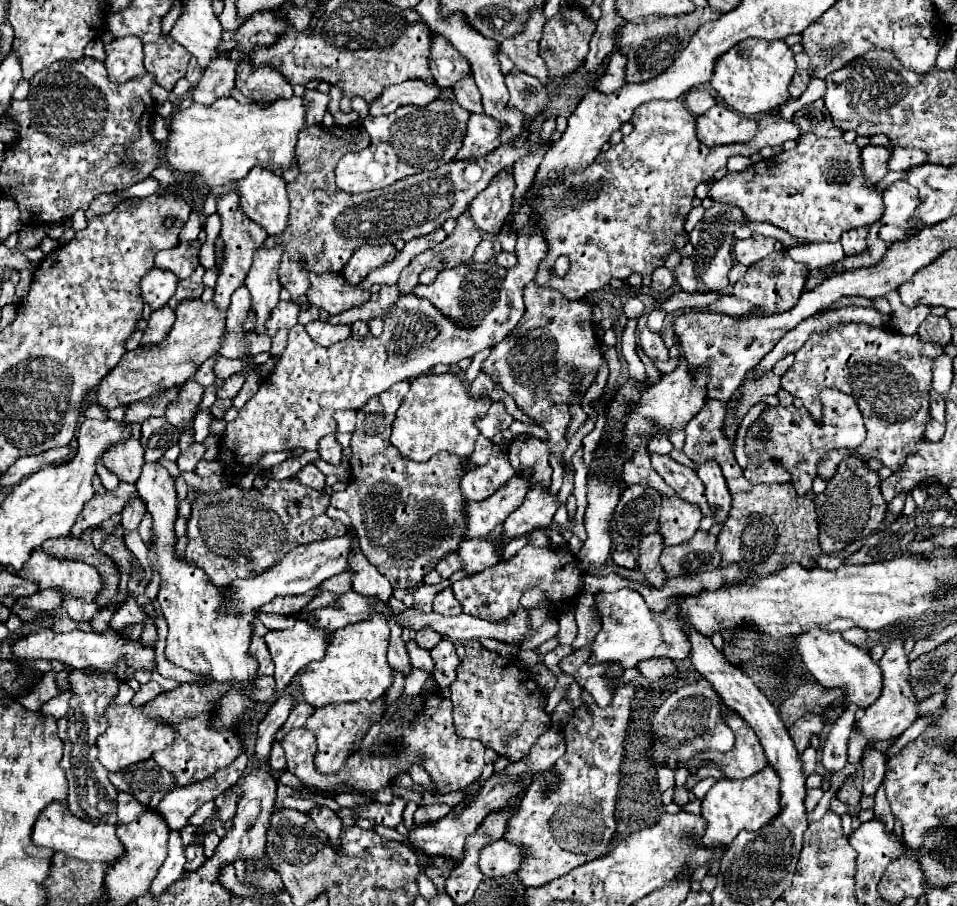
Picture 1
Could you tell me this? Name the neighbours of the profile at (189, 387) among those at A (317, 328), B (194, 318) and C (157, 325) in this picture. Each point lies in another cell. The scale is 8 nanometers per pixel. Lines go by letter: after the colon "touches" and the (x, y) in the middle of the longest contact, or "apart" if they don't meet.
A: apart
B: touches (187, 378)
C: apart

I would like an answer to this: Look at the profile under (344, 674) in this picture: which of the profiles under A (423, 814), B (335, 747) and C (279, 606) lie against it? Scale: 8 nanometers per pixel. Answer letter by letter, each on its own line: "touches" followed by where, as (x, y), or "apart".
A: apart
B: touches (350, 702)
C: apart

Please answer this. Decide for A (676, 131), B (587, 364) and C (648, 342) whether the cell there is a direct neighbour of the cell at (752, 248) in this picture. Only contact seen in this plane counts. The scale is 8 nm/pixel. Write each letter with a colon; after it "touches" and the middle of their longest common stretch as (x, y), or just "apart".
A: apart
B: apart
C: apart

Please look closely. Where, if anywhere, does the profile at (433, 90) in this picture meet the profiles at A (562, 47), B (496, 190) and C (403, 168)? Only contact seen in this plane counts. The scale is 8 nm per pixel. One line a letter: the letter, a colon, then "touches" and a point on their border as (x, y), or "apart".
A: apart
B: apart
C: touches (404, 105)

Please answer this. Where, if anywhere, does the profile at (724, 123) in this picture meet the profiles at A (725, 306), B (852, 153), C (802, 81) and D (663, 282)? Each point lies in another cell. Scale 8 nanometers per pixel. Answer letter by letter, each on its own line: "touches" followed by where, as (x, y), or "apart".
A: apart
B: apart
C: apart
D: apart

